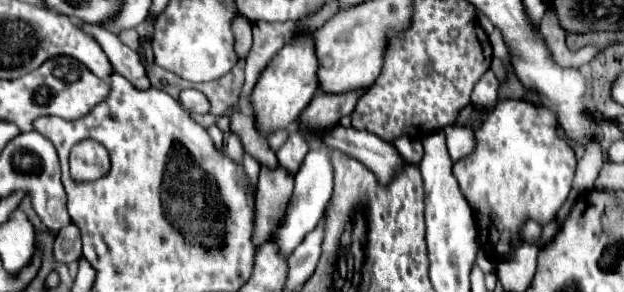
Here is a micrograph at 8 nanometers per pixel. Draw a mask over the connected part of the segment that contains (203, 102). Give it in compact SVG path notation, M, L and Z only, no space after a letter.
M189 88L189 90L183 90L181 92L181 102L185 106L185 110L193 112L193 114L207 114L211 110L211 104L209 104L209 98L195 90L195 88Z

